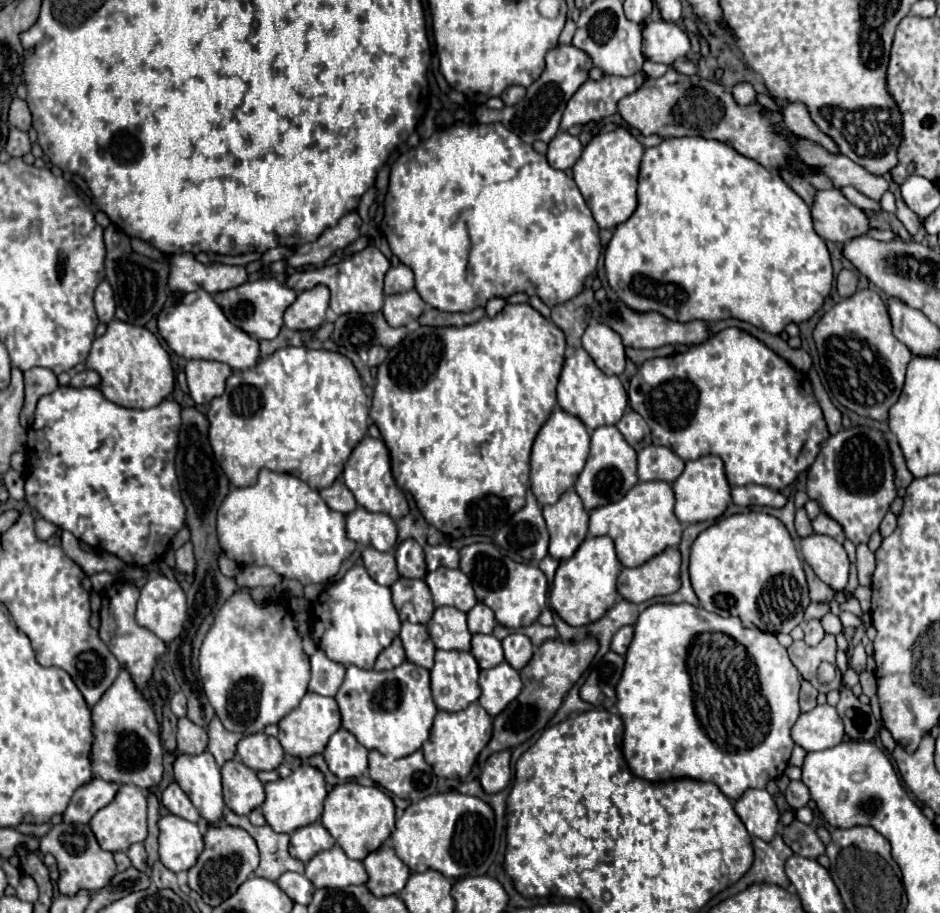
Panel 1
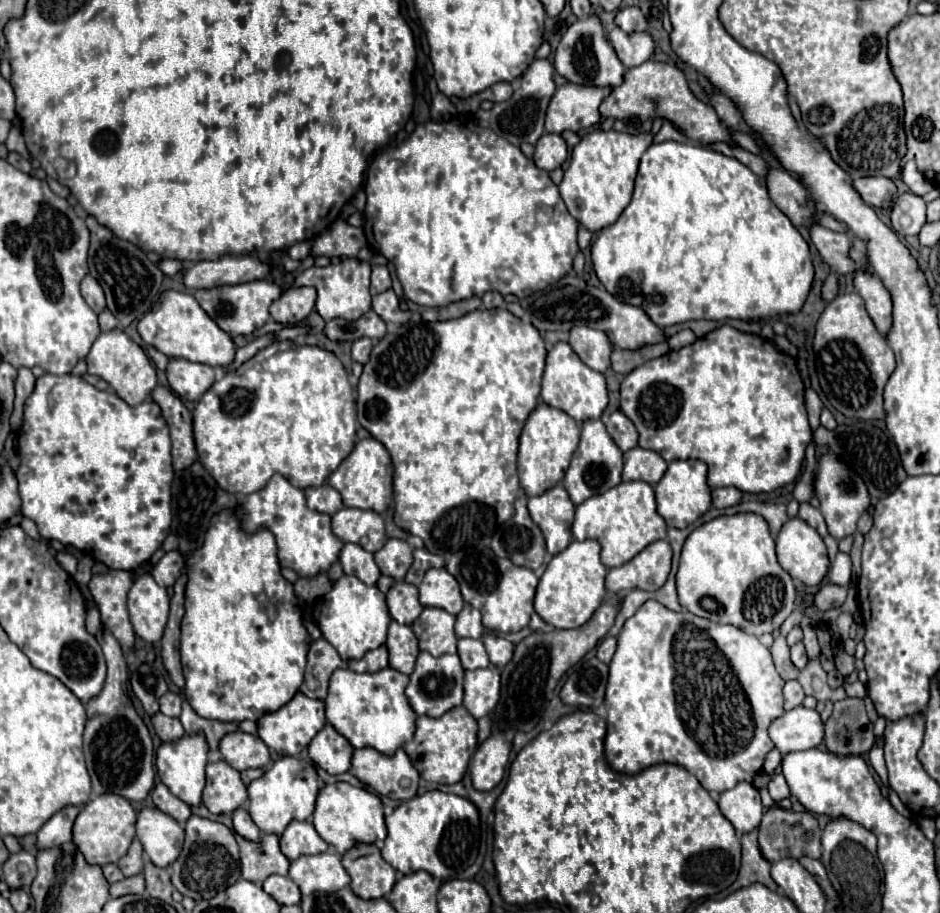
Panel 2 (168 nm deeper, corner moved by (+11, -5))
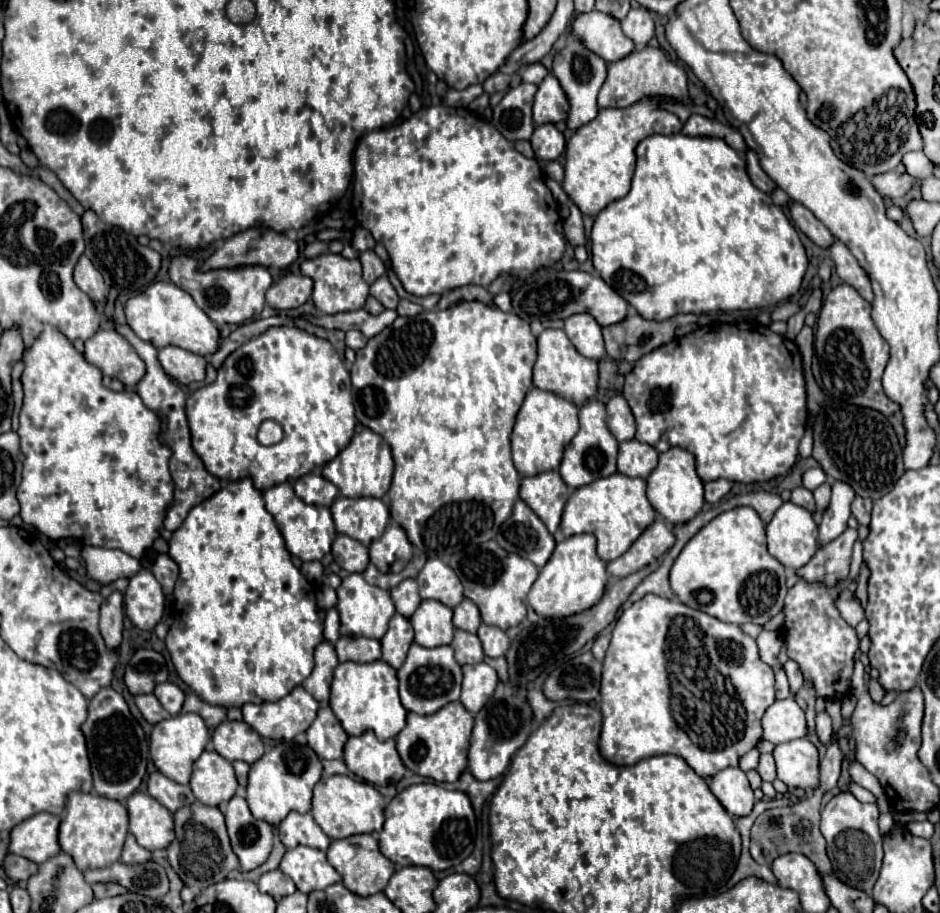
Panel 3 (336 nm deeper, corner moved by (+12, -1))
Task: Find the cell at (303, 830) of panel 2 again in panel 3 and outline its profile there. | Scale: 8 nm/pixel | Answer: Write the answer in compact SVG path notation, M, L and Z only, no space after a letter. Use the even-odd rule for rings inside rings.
M290 812L278 826L280 840L286 848L296 848L296 846L310 846L318 850L328 850L330 838L322 832L322 828L314 822L312 814L298 814Z

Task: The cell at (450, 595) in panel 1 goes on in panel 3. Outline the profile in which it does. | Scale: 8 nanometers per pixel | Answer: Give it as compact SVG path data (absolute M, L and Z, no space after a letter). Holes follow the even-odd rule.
M430 558L424 564L416 582L420 586L420 598L424 600L432 598L446 604L448 608L454 608L464 600L462 586L460 580L456 578L456 572L438 558Z

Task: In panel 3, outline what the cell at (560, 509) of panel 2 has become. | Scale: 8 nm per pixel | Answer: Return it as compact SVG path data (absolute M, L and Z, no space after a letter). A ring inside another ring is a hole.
M556 470L524 478L520 486L520 498L536 512L550 534L560 528L560 518L564 512L564 502L568 502L568 494L570 490Z

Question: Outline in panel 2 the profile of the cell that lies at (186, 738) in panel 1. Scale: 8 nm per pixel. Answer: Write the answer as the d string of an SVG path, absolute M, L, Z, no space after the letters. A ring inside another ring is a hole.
M161 712L153 714L151 722L153 722L153 728L155 728L157 736L163 742L173 742L173 740L177 740L177 738L181 738L185 734L185 730L183 730L183 726L181 726L181 722L177 718L169 718L169 716L161 714Z

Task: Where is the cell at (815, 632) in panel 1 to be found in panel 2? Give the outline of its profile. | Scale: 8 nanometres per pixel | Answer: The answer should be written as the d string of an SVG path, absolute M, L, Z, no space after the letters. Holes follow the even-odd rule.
M801 642L791 648L791 662L793 662L797 668L803 668L803 666L807 664L807 654L805 654L805 648L803 648Z

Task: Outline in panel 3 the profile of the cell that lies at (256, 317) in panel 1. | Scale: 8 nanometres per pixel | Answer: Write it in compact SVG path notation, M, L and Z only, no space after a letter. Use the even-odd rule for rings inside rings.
M172 256L168 272L172 282L178 288L186 290L218 328L222 328L224 324L244 324L252 318L258 318L266 304L264 294L274 284L270 272L264 266L244 266L236 270L200 272L196 266L196 260L190 256Z

